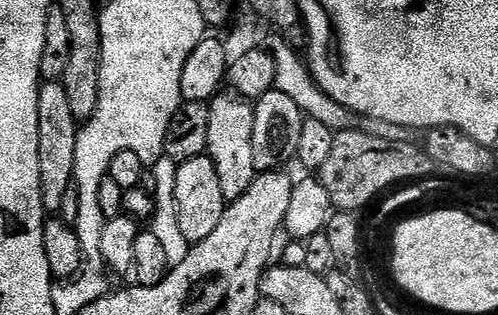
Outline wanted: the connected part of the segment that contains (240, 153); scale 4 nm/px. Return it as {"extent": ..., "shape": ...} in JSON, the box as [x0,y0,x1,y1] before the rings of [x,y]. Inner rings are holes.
{"extent":[207,92,258,203],"shape":[[[222,92],[209,102],[211,125],[207,128],[207,156],[219,172],[219,184],[223,184],[223,196],[226,203],[239,200],[247,188],[258,176],[255,164],[255,116],[254,103],[241,97],[236,92]]]}

